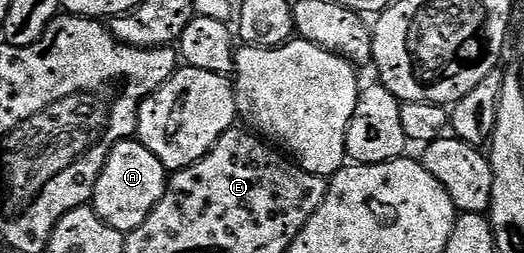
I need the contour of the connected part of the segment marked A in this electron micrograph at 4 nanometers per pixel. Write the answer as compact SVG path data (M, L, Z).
M139 139L119 141L98 175L90 204L110 227L127 235L146 223L150 211L154 211L166 191L168 178L164 164Z

